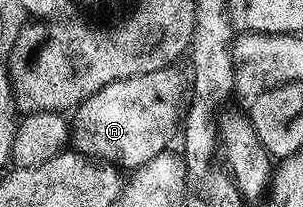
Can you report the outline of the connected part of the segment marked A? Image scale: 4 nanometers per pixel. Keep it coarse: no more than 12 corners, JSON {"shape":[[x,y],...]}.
{"shape":[[178,68],[101,87],[69,137],[127,171],[168,152],[189,85]]}

